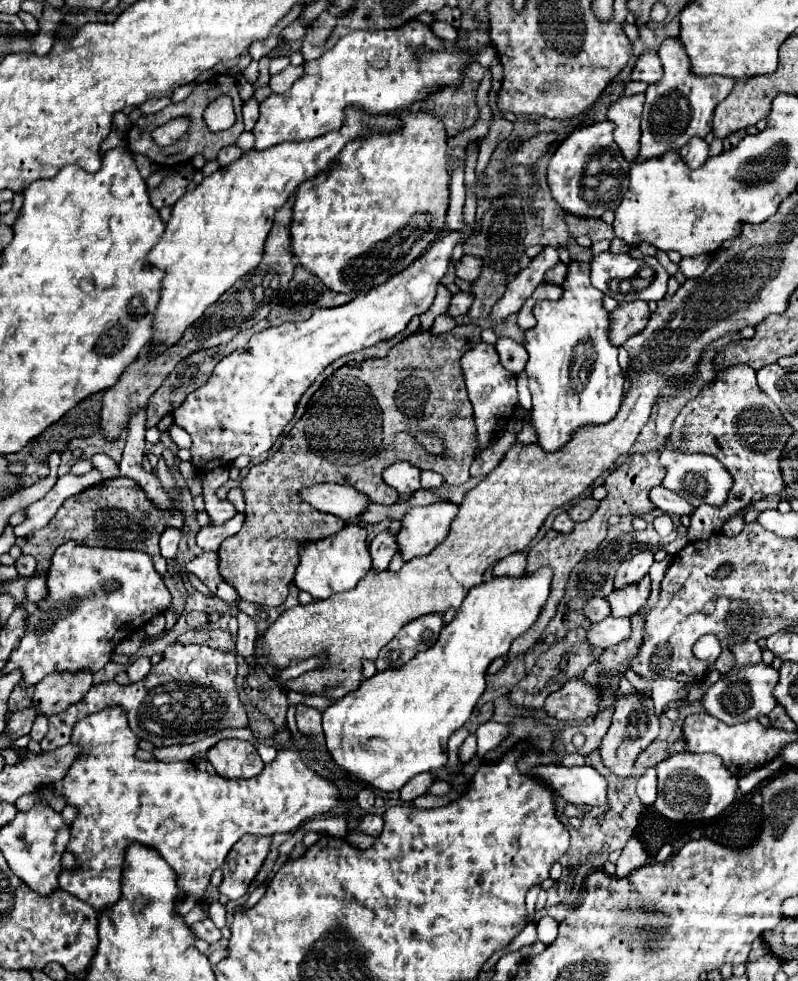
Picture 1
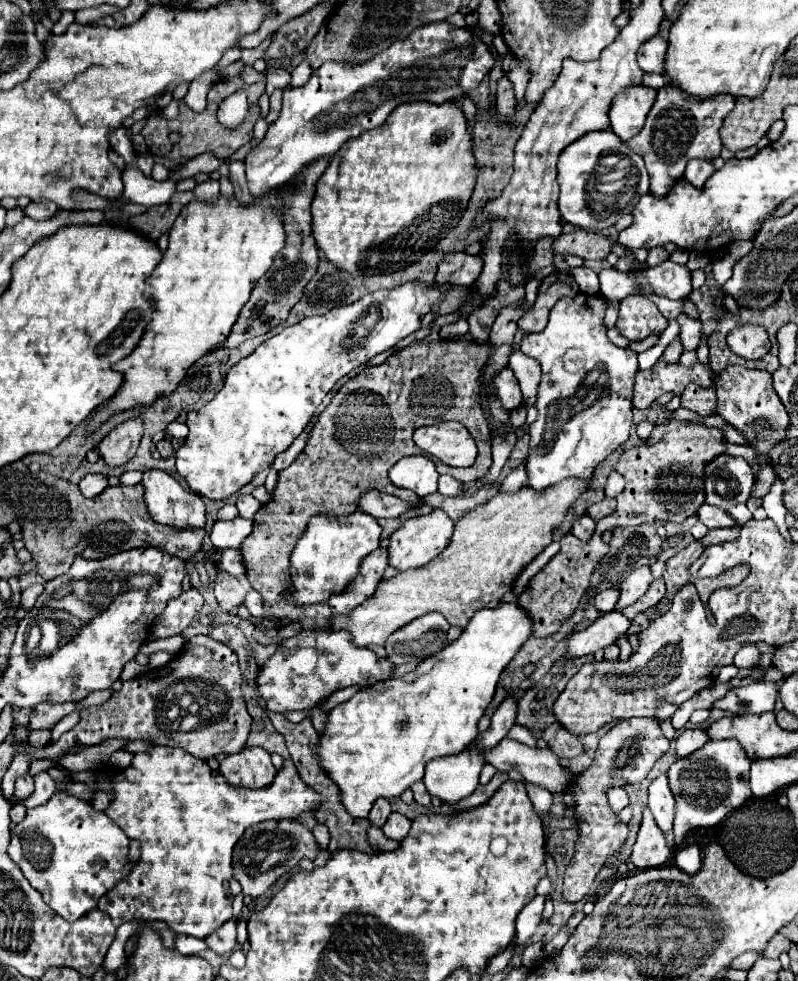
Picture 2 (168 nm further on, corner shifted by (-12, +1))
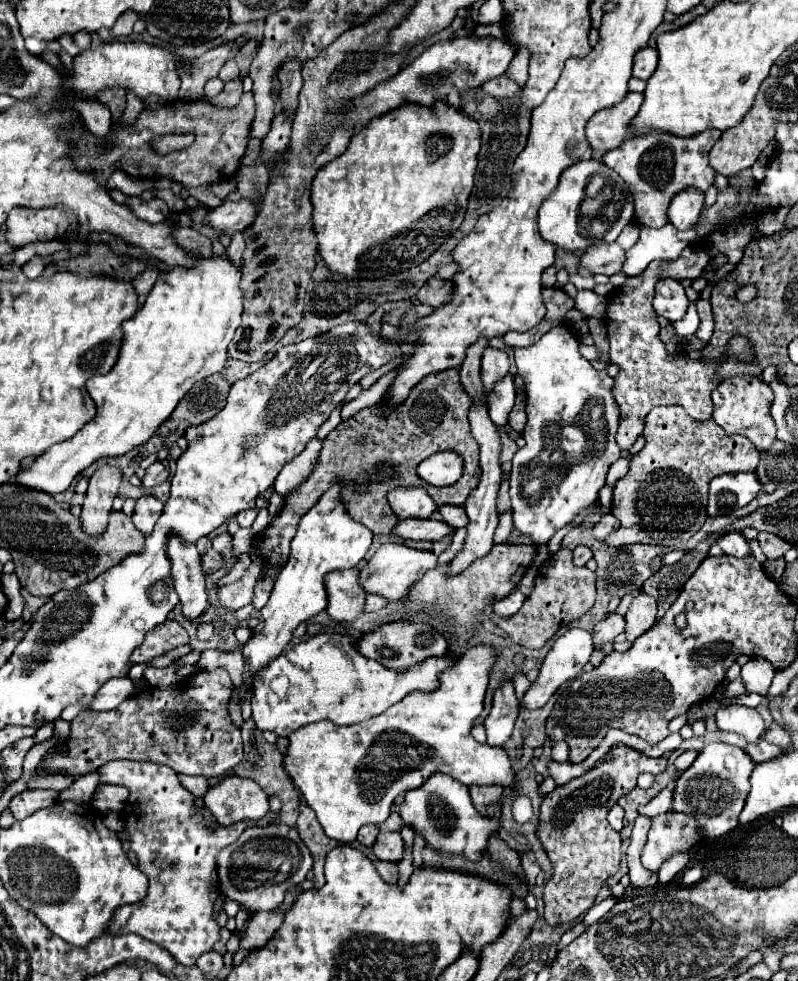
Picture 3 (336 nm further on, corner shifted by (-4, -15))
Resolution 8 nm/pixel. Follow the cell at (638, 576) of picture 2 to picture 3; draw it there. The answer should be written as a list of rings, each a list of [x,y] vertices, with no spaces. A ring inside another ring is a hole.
[[[610,614],[606,620],[598,622],[594,626],[594,632],[592,632],[592,642],[594,646],[600,646],[600,644],[606,644],[606,642],[614,642],[614,638],[624,632],[624,618],[620,618],[618,614]]]

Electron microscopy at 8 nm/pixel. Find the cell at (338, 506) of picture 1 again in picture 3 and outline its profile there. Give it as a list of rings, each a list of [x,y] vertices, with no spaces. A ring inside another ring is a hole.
[[[408,518],[408,520],[398,520],[392,534],[408,538],[408,540],[436,542],[436,540],[442,540],[442,538],[454,534],[454,532],[456,532],[454,526],[450,526],[446,522],[440,522],[440,520],[432,520],[432,518],[414,520],[414,518]]]

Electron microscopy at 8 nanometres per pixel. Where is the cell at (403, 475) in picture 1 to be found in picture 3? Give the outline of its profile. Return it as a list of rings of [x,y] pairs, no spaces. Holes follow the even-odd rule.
[[[396,488],[388,494],[394,514],[402,518],[430,518],[436,504],[424,488]]]

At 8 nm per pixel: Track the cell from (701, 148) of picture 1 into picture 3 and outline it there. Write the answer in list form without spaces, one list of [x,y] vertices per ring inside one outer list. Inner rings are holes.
[[[684,190],[676,194],[668,208],[668,220],[676,230],[688,230],[698,222],[698,216],[702,212],[704,194]]]

